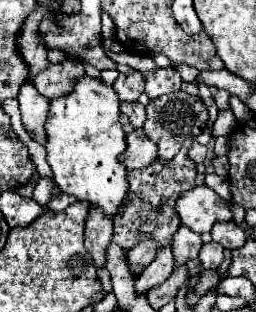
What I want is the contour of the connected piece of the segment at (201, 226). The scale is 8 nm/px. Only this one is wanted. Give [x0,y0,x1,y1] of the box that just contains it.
[176,186,232,234]

